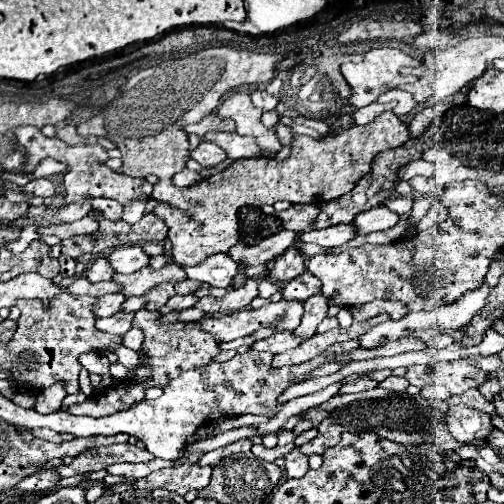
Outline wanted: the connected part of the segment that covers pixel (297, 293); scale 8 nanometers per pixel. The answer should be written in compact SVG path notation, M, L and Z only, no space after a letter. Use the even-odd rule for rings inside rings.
M304 271L300 277L292 279L286 283L286 287L282 289L284 299L296 299L296 301L306 301L308 297L320 293L320 279L314 277L310 271Z

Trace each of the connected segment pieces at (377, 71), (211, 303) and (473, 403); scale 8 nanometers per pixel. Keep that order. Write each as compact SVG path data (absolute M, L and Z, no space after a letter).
M390 47L370 49L368 53L364 53L364 61L362 63L344 63L340 67L340 73L344 75L346 83L352 89L352 97L350 97L350 109L352 111L346 111L346 113L352 115L356 109L374 103L384 93L384 87L396 87L396 85L402 85L402 83L410 83L414 77L400 75L400 69L402 67L420 67L420 65L422 65L420 61L412 59L410 55L402 53L400 49L390 49Z
M248 279L242 287L228 289L228 293L222 299L206 297L196 307L204 309L208 315L228 315L228 313L246 309L254 297L258 297L258 281Z
M470 389L470 391L466 391L466 393L458 395L458 397L450 397L450 399L448 399L448 405L460 405L460 403L466 405L466 407L484 411L484 413L488 413L488 415L494 415L494 413L496 413L492 401L482 399L482 393L480 393L478 389Z

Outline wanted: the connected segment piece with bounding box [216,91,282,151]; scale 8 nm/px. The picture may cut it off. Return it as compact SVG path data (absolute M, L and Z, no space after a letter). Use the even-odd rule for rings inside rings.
M242 91L230 93L224 99L224 103L218 107L216 115L234 119L236 133L256 137L262 151L264 149L270 149L270 151L280 151L282 149L282 145L278 141L278 135L262 123L262 119L260 119L262 111L252 105L248 93L242 93Z

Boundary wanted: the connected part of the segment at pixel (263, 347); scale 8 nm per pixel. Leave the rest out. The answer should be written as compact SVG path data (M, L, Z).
M274 333L270 335L268 339L264 341L258 341L252 345L252 349L258 349L258 351L270 351L270 353L282 353L282 351L288 351L288 349L294 349L302 343L304 339L298 337L298 335L292 335L292 333Z

